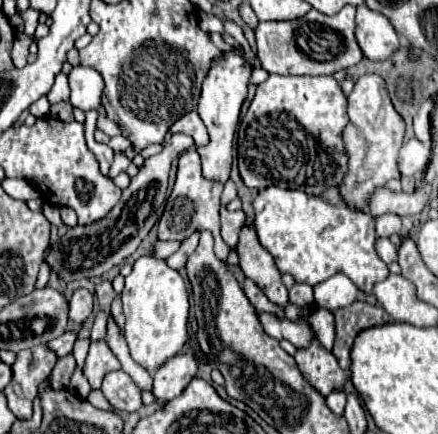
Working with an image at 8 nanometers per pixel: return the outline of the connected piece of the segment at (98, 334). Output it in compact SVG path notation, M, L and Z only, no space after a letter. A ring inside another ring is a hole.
M100 309L98 313L96 313L96 319L94 319L94 327L92 327L92 341L96 341L96 339L104 339L104 335L106 335L106 319L108 319L108 315Z

